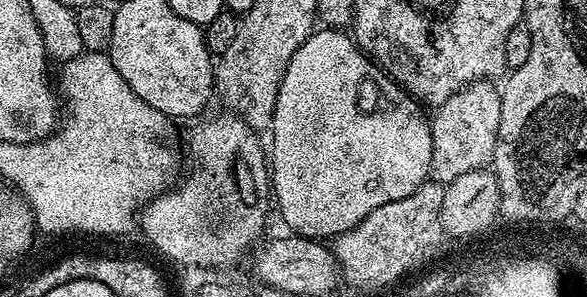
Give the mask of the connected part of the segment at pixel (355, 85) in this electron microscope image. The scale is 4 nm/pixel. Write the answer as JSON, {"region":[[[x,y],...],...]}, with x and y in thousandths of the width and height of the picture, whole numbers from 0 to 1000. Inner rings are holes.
{"region":[[[542,94],[530,114],[497,189],[491,229],[484,242],[484,269],[477,283],[477,310],[470,323],[467,367],[467,481],[457,492],[457,556],[463,589],[463,667],[470,707],[480,717],[487,744],[489,778],[509,801],[537,808],[567,808],[576,791],[593,781],[606,754],[613,754],[627,727],[627,714],[641,714],[647,687],[668,687],[675,673],[688,673],[688,660],[702,660],[709,633],[734,596],[736,576],[736,458],[727,387],[719,387],[721,360],[700,320],[693,316],[649,222],[639,215],[610,165],[610,145],[595,111],[576,94]]]}

